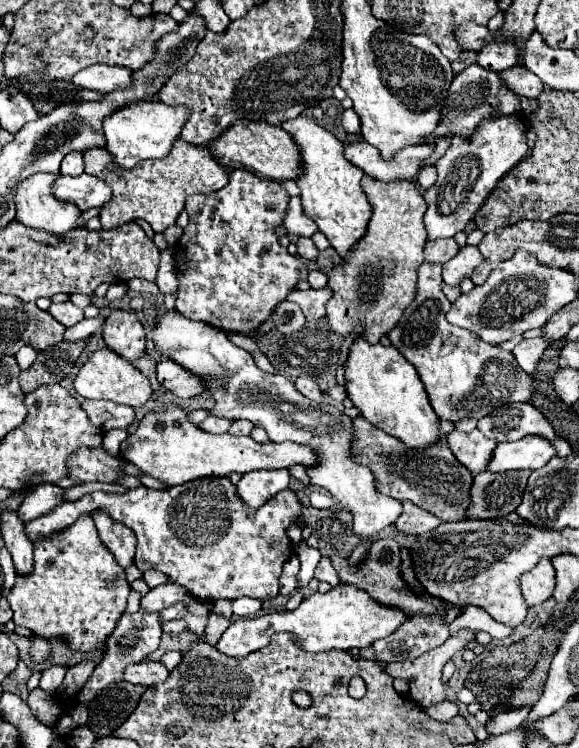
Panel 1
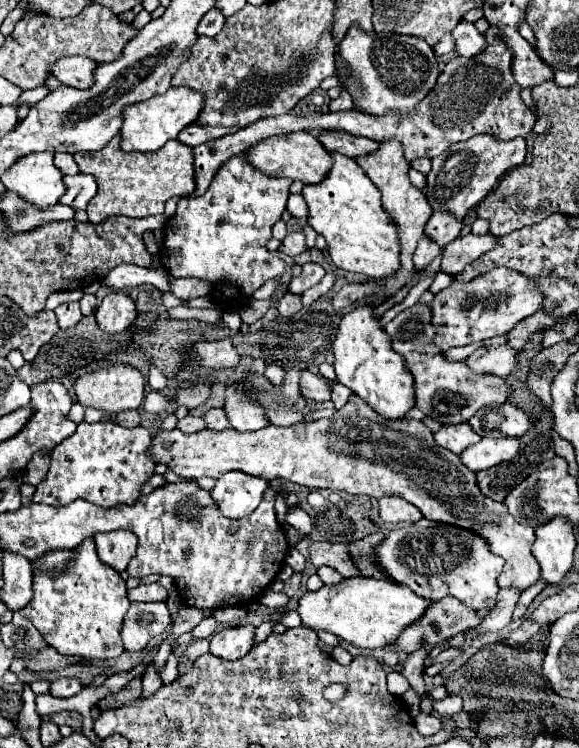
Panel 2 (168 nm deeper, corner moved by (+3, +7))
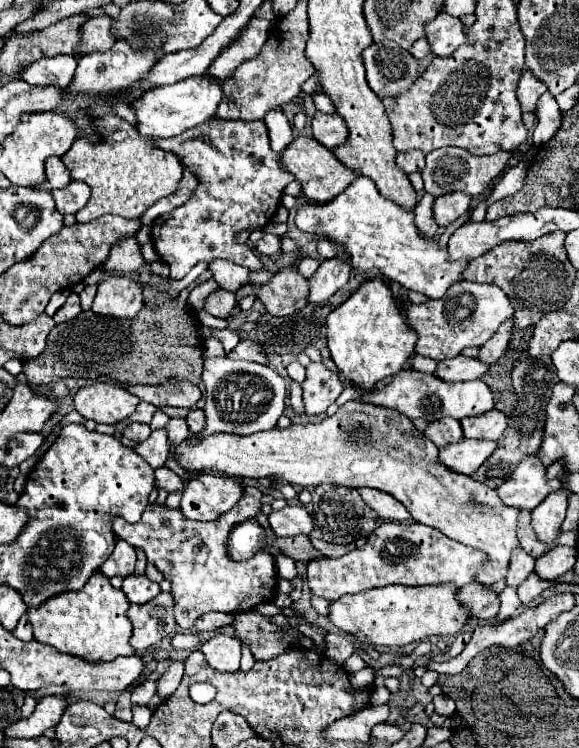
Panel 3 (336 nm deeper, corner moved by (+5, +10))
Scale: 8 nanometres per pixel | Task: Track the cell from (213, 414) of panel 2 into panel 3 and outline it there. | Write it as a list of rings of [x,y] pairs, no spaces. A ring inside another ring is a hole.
[[[191,410],[191,414],[187,416],[187,422],[189,422],[189,428],[193,434],[201,434],[205,430],[205,412],[203,410]]]

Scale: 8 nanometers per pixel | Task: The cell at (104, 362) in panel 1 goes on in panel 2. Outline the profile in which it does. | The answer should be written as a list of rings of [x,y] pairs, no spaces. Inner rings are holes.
[[[109,365],[105,369],[87,373],[75,383],[77,401],[83,407],[95,407],[107,415],[117,415],[127,409],[139,409],[139,405],[143,403],[143,389],[145,389],[143,375],[135,367],[125,367],[125,365]]]

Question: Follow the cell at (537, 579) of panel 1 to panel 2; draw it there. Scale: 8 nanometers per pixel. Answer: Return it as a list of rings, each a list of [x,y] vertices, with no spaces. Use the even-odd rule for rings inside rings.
[[[351,395],[347,405],[339,409],[333,417],[319,419],[313,423],[299,423],[291,427],[269,425],[267,429],[259,429],[253,433],[239,433],[235,429],[203,429],[193,435],[181,433],[179,429],[155,433],[151,443],[151,457],[157,463],[165,463],[171,471],[185,479],[217,479],[229,471],[243,471],[247,475],[255,475],[267,481],[285,479],[309,489],[335,489],[351,495],[369,495],[375,499],[383,495],[399,495],[405,501],[413,503],[425,519],[447,525],[459,525],[461,529],[471,529],[473,533],[479,533],[483,541],[487,539],[487,547],[491,549],[491,553],[501,555],[505,559],[505,567],[497,581],[499,587],[517,587],[523,591],[541,577],[539,563],[531,553],[531,545],[535,541],[535,533],[531,527],[517,523],[503,503],[483,497],[483,493],[477,487],[475,473],[467,469],[455,453],[439,447],[425,423],[413,419],[383,419],[357,395]]]

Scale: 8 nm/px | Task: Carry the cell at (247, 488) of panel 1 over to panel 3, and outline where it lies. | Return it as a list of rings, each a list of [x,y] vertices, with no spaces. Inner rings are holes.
[[[199,474],[185,486],[181,512],[193,520],[215,520],[243,498],[245,486],[239,478]]]

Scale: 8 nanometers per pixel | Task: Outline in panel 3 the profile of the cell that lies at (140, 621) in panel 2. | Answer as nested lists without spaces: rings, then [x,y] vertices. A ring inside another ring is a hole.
[[[161,592],[147,604],[131,604],[127,616],[133,624],[131,646],[137,654],[143,654],[151,644],[169,636],[175,628],[173,618],[173,596]]]

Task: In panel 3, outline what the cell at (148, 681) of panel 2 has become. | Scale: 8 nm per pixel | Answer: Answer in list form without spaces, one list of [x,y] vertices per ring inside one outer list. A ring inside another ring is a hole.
[[[135,704],[135,706],[133,706],[133,722],[135,722],[135,726],[145,728],[145,726],[149,724],[151,714],[153,714],[153,712],[149,710],[149,706],[139,706],[139,704]]]

